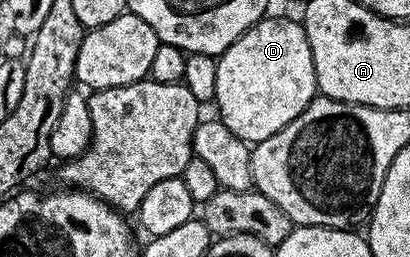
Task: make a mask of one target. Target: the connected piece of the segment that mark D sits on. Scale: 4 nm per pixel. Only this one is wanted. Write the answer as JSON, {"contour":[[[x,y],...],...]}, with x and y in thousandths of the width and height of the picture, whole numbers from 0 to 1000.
{"contour":[[[641,70],[622,86],[602,125],[585,132],[556,195],[546,195],[529,222],[527,257],[527,366],[520,401],[532,405],[529,463],[576,537],[600,549],[617,568],[644,537],[663,537],[663,521],[680,514],[712,459],[722,459],[763,397],[776,358],[771,272],[761,241],[761,179],[751,179],[751,132],[734,89],[702,82],[700,70]]]}

